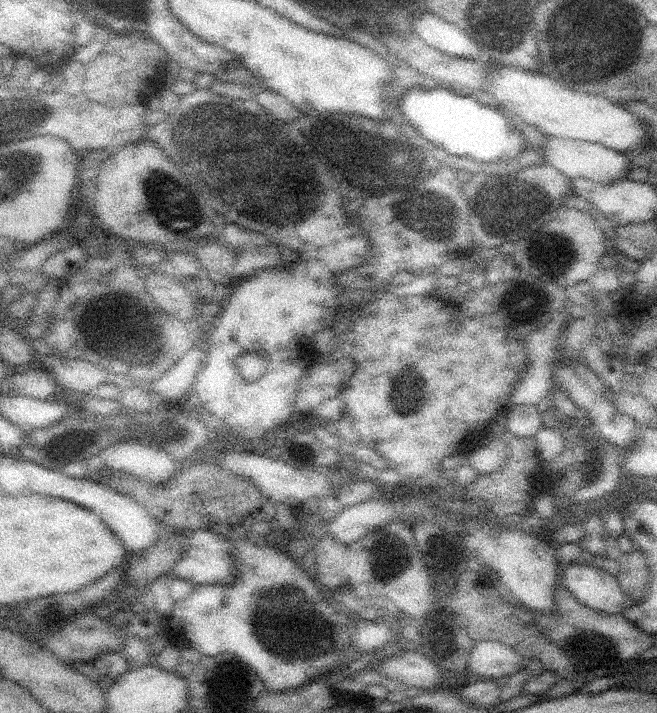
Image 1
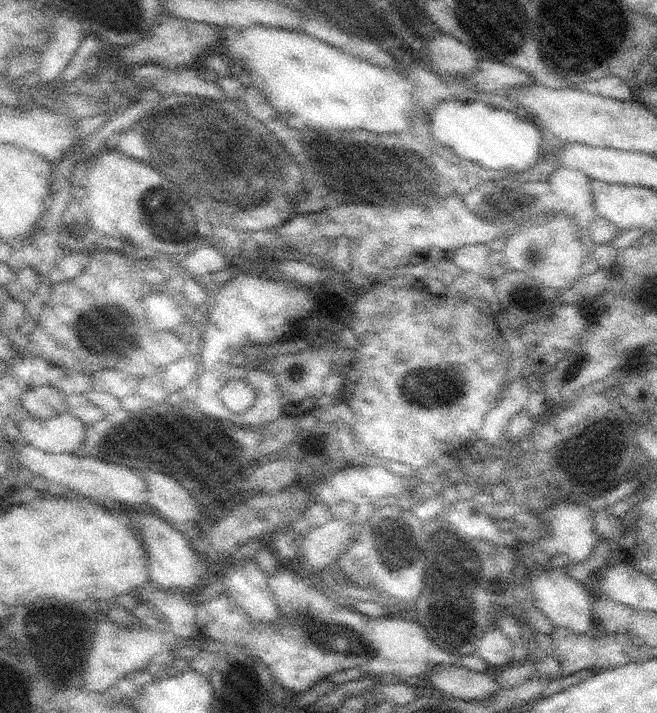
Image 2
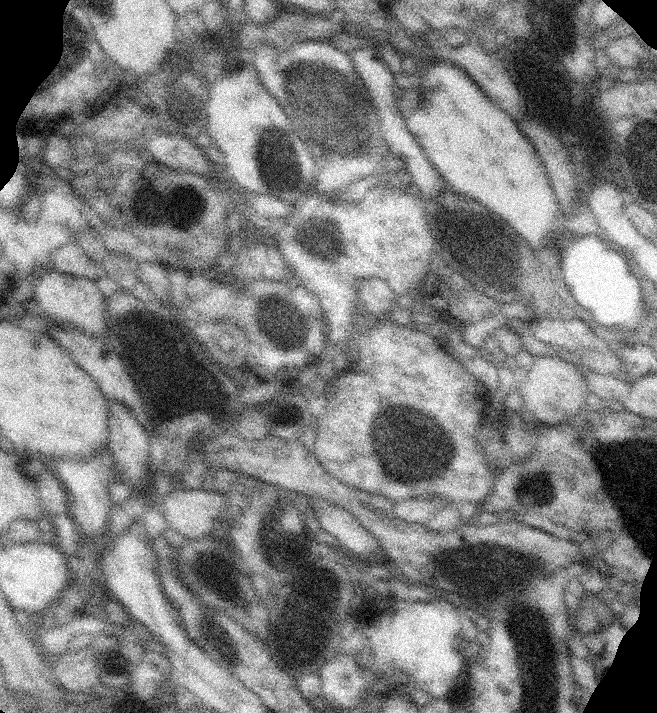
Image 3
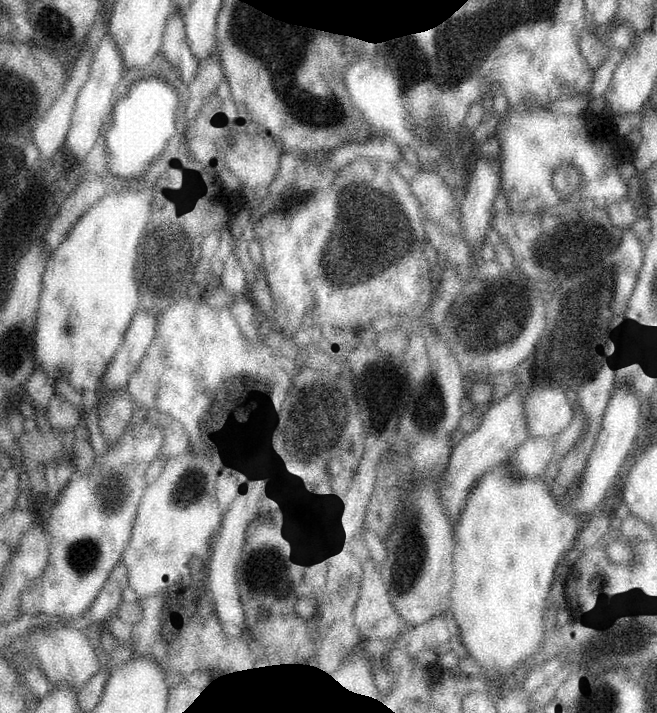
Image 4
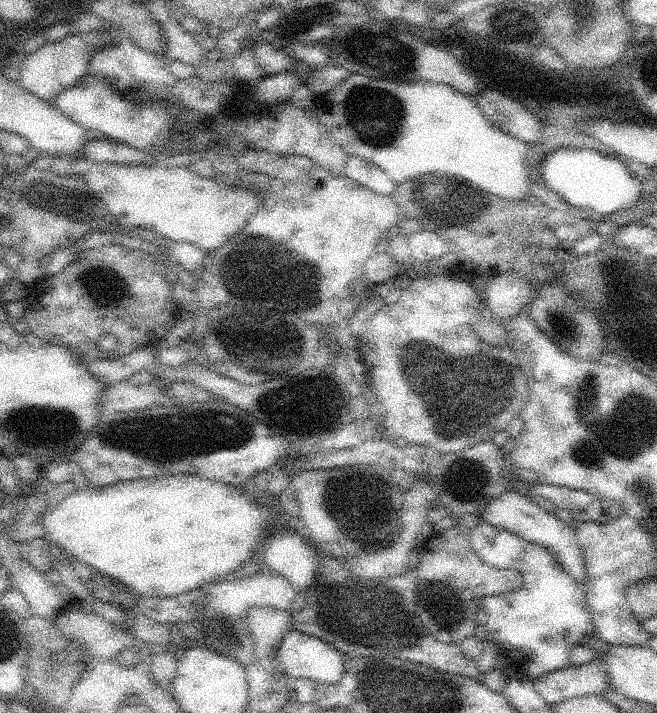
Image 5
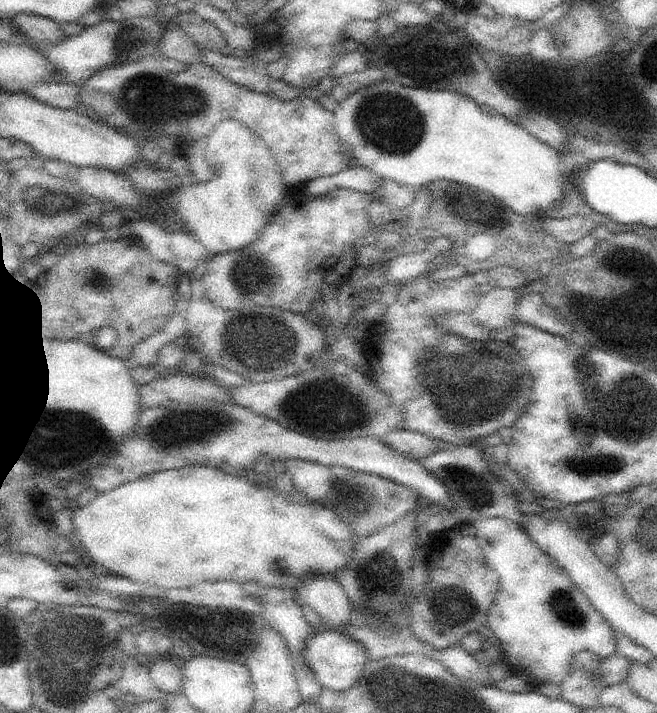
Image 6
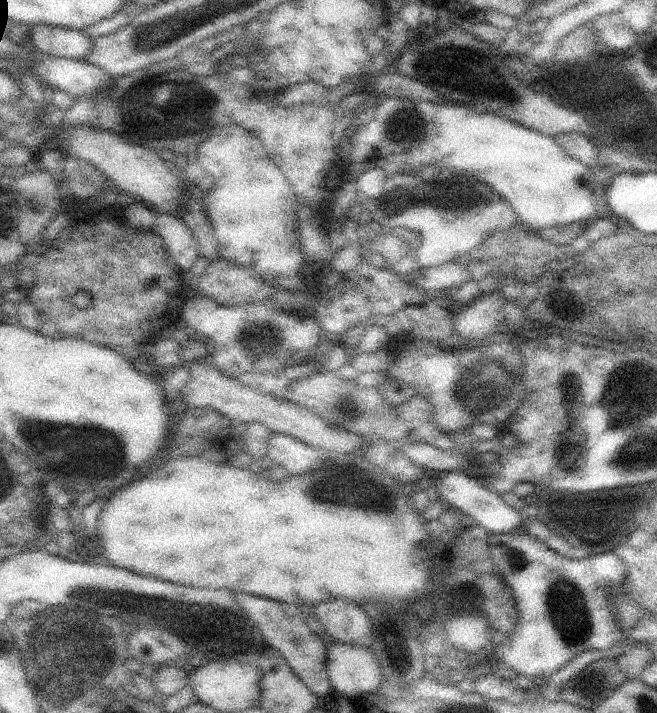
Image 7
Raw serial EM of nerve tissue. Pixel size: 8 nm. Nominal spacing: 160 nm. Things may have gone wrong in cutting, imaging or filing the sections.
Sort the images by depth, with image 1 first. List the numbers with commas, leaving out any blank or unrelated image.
1, 2, 3, 4, 5, 6, 7

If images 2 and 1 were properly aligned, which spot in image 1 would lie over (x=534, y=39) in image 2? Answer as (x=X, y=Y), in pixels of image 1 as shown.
(x=545, y=47)

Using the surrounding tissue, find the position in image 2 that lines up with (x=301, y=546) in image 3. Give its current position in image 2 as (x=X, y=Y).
(x=407, y=531)

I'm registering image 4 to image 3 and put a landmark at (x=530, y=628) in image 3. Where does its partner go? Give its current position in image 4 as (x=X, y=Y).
(x=464, y=46)

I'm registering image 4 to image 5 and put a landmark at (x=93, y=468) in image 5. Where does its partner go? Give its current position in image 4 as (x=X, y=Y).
(x=438, y=593)

